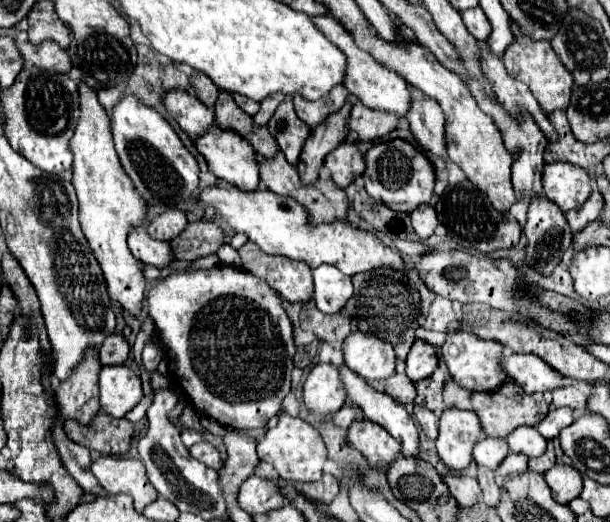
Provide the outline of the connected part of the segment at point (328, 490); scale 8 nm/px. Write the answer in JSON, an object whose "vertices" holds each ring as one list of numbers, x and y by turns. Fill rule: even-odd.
{"vertices":[[324,474,320,482,304,482,304,484,294,484,294,486,304,498,312,502,320,502,320,504,330,504,334,496,340,492,340,484,332,474]]}

